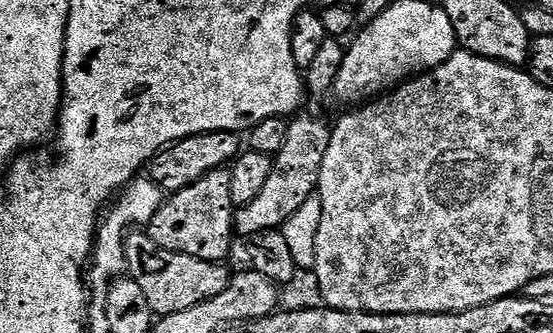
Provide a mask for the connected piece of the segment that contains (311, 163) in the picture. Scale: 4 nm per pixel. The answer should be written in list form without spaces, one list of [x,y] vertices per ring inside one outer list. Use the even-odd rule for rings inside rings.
[[[319,107],[306,108],[307,115],[299,113],[287,124],[287,140],[273,159],[273,170],[265,181],[265,189],[249,201],[249,205],[235,212],[235,235],[254,237],[282,228],[312,196],[318,192],[321,177],[321,161],[325,161],[325,149],[329,149],[332,124],[327,123]]]

